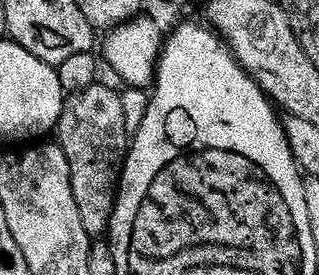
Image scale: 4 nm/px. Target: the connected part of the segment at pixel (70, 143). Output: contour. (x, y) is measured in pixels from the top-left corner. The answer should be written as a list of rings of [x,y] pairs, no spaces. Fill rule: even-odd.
[[[96,82],[84,90],[69,93],[63,99],[56,125],[56,143],[63,148],[68,160],[72,196],[80,212],[81,225],[91,238],[107,235],[122,161],[126,159],[128,147],[128,131],[119,89],[102,83]]]

